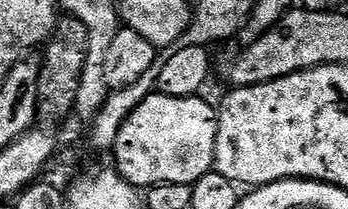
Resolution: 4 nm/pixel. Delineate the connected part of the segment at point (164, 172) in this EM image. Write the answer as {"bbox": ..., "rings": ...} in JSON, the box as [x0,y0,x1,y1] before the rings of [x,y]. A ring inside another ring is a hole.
{"bbox":[113,94,217,190],"rings":[[[152,94],[121,126],[113,147],[113,168],[139,190],[152,188],[161,182],[196,184],[215,167],[217,142],[217,112],[198,96],[160,96]]]}

